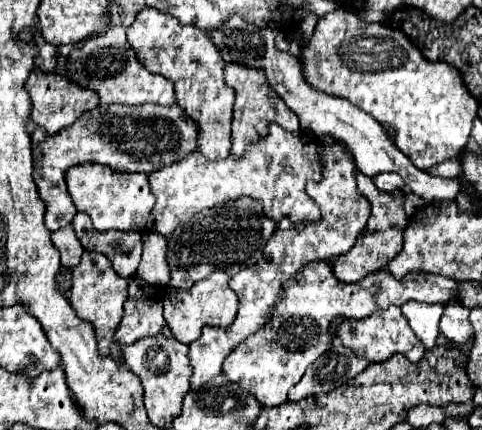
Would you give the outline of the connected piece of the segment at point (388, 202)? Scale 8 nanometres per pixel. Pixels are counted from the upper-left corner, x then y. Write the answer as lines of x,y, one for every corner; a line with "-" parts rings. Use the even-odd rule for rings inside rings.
356,170
356,180
359,191
372,203
372,213
370,213
366,227
360,231
360,237
356,239
354,247
346,255
340,255
332,263
334,275
344,283
356,283
356,281
364,279
366,275
370,275
378,269
384,269
388,265
388,261
402,249
402,231
408,225
408,219
402,209
402,193
400,191
396,191
396,193
380,191
371,178
358,170

